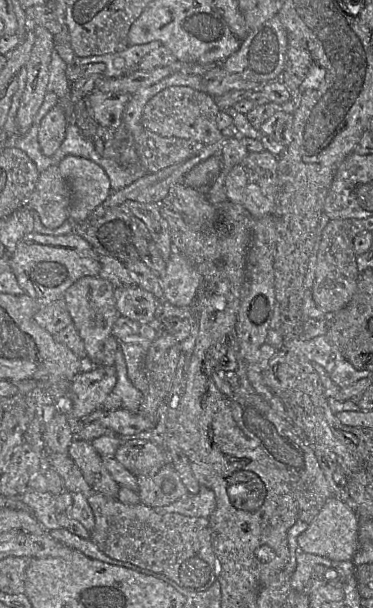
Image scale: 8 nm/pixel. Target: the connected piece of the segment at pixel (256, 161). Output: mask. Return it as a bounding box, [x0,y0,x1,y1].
[226,152,278,218]

